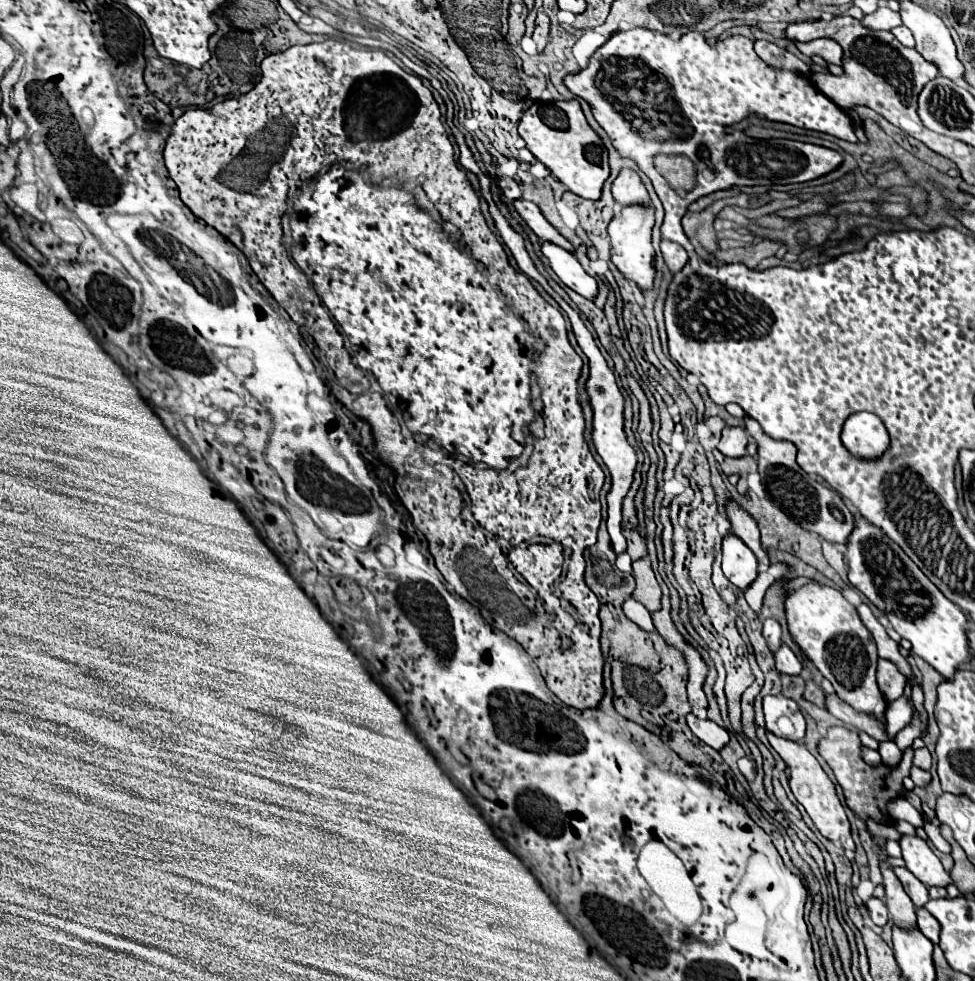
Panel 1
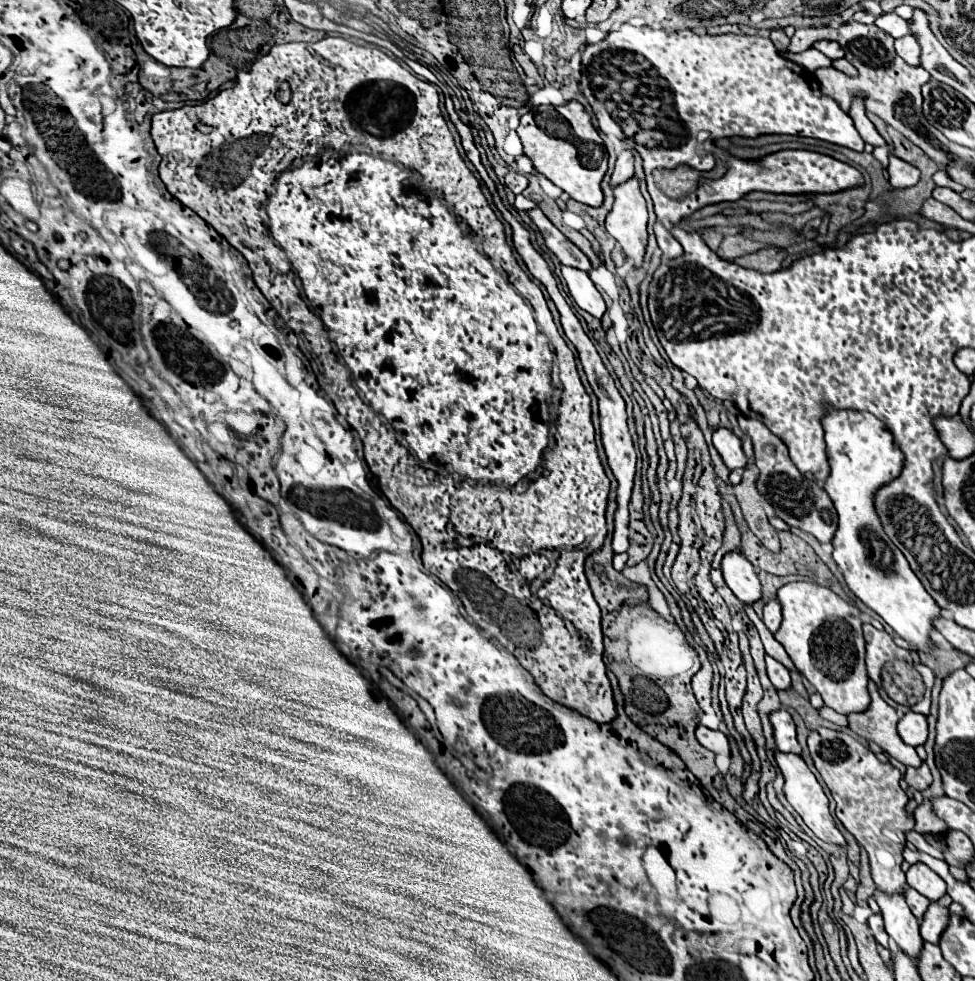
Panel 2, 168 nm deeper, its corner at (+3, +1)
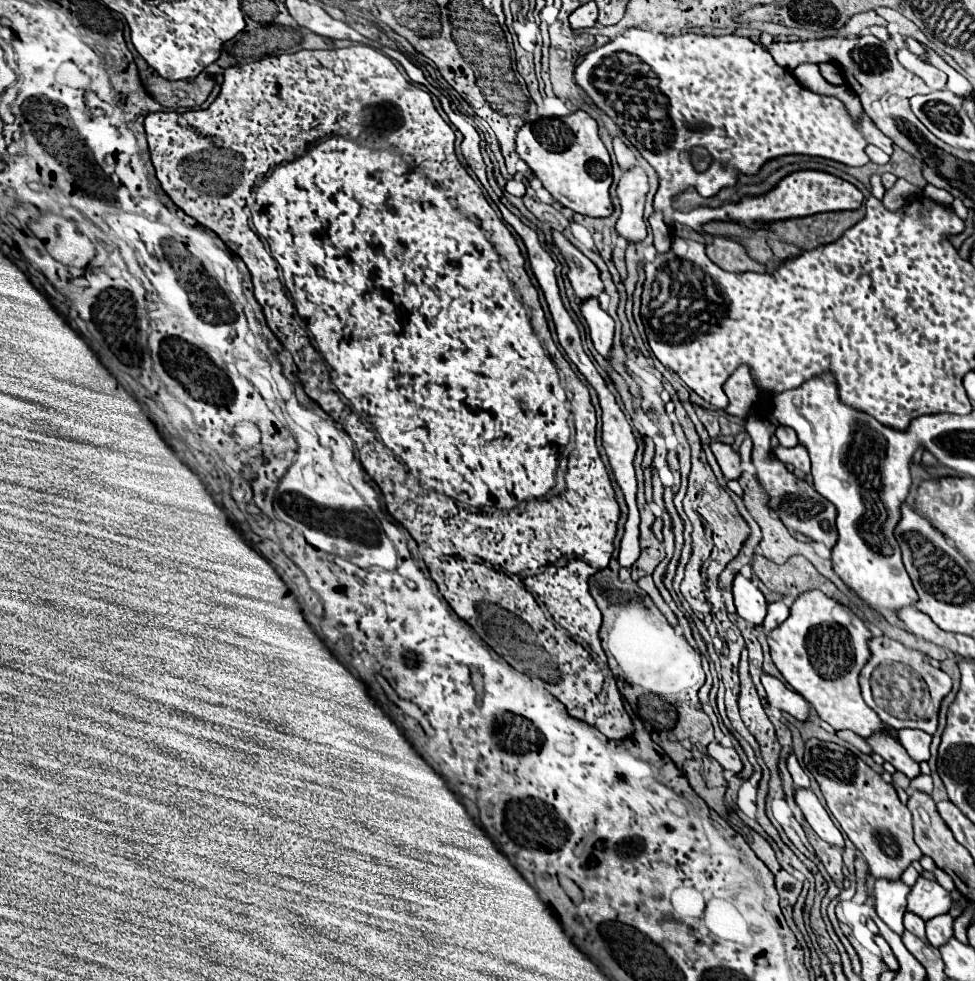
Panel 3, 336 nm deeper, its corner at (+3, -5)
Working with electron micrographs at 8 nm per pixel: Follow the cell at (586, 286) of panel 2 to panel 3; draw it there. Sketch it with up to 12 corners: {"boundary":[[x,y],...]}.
{"boundary":[[581,302],[595,350],[611,360],[613,318],[599,302]]}

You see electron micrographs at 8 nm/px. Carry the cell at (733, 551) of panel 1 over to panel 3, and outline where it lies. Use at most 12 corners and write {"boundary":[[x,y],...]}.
{"boundary":[[743,574],[733,582],[737,614],[761,626],[767,602]]}

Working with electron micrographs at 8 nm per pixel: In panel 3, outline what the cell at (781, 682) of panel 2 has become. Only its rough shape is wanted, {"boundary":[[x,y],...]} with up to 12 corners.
{"boundary":[[769,674],[761,682],[771,708],[809,722],[811,708]]}

